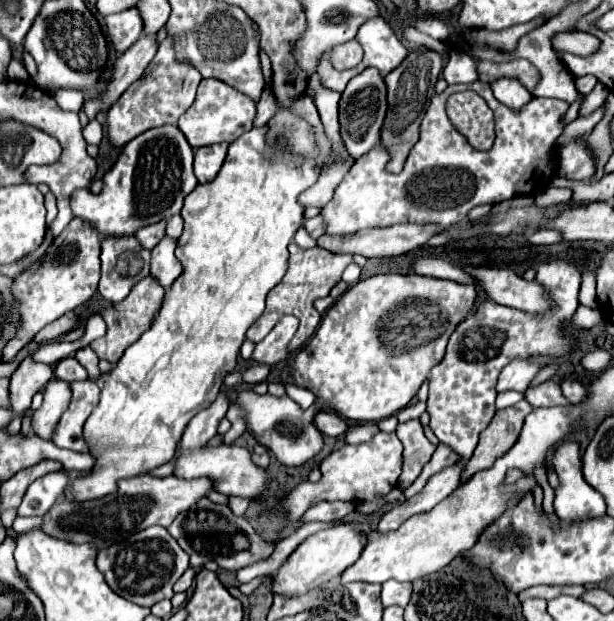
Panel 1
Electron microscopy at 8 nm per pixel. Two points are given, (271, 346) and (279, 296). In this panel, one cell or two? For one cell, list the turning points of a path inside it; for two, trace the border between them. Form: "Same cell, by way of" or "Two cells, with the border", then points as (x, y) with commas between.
Two cells, with the border (256, 343), (266, 338), (267, 334), (277, 325), (277, 322), (283, 319), (283, 316), (293, 315), (296, 319)

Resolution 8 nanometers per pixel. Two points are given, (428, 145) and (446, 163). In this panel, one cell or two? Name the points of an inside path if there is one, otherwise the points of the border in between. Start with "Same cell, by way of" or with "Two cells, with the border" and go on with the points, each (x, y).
Same cell, by way of (438, 155)

